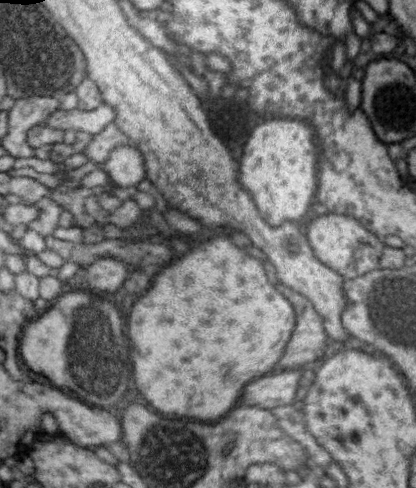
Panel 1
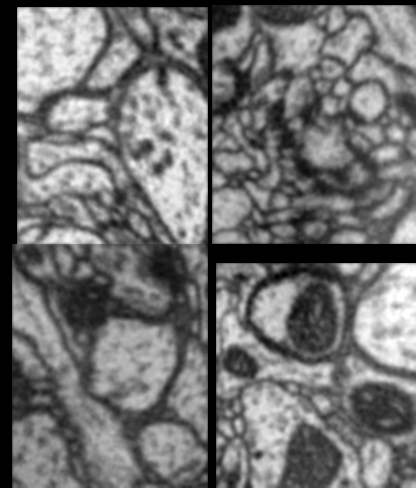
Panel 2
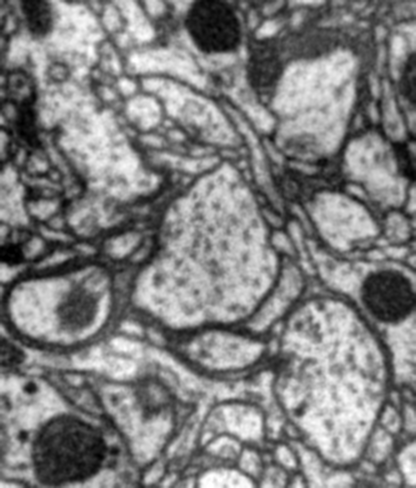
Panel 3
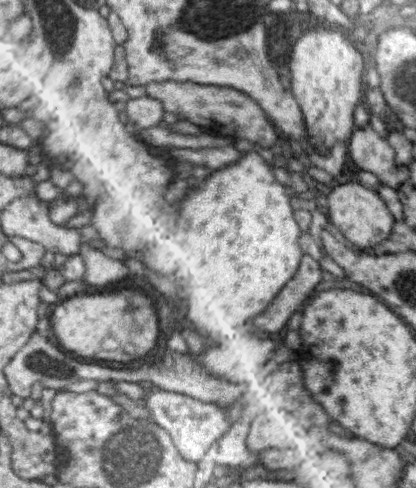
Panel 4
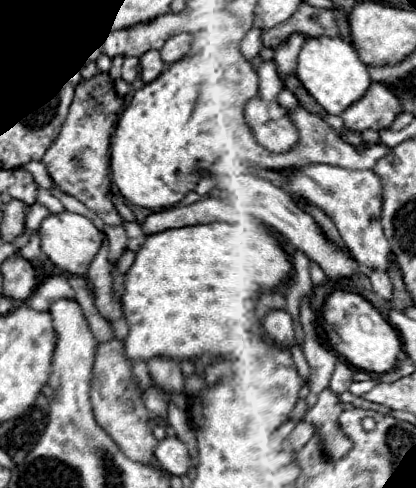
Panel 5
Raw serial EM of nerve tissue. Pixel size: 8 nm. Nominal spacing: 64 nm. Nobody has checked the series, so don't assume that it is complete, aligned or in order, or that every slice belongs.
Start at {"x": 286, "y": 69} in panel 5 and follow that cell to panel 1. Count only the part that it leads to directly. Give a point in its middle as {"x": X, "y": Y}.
{"x": 267, "y": 475}

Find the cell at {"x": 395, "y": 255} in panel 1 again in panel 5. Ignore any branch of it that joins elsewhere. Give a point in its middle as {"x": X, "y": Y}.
{"x": 13, "y": 223}

